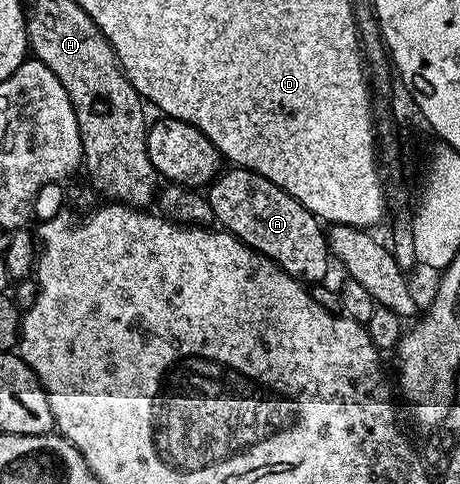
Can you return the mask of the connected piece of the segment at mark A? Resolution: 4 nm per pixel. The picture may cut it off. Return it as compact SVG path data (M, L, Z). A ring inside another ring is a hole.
M237 167L228 169L219 172L208 186L208 200L215 222L248 247L275 261L284 272L298 281L321 283L332 256L318 218L292 199L292 195L259 173Z

